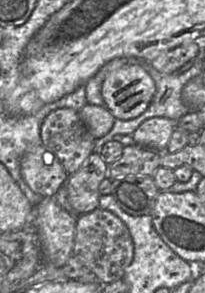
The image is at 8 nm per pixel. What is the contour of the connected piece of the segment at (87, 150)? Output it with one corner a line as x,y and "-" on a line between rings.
60,108
51,111
40,127
42,144
59,159
67,174
77,171
95,151
95,140
78,111

